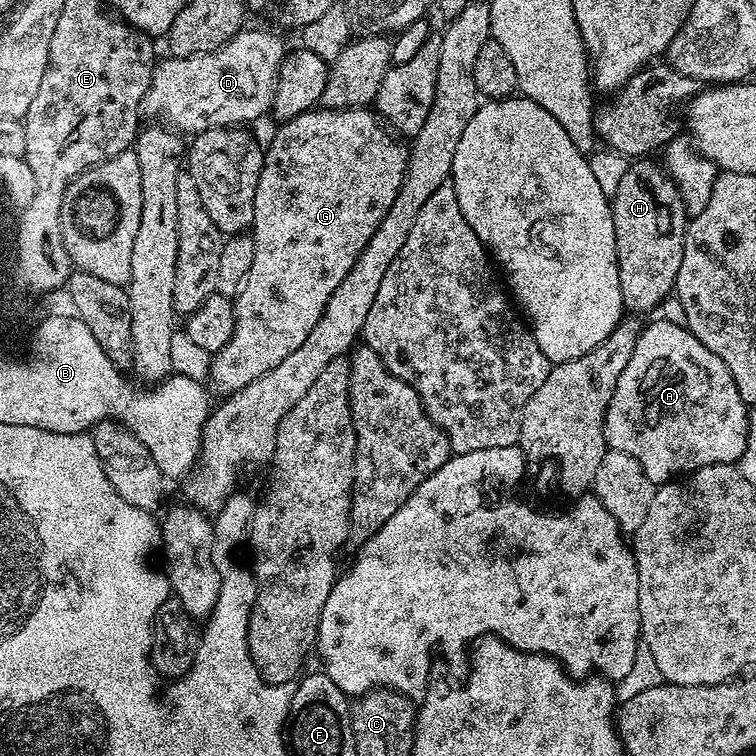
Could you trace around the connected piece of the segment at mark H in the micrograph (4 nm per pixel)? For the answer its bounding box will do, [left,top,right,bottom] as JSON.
[610,158,689,314]

